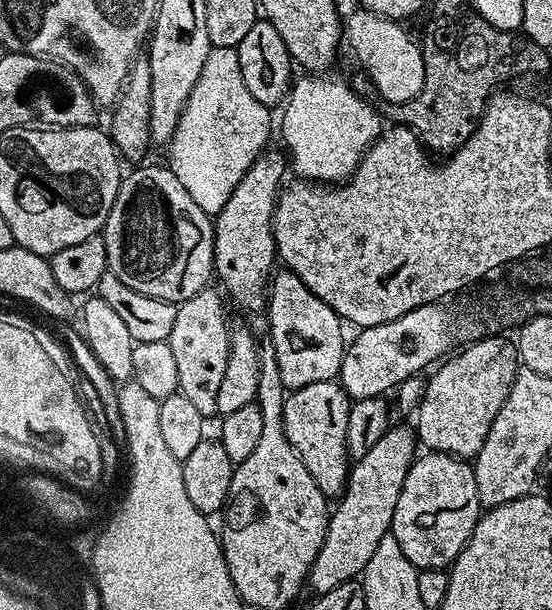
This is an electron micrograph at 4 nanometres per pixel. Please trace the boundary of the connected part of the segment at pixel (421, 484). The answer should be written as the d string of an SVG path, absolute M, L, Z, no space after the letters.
M423 452L412 462L405 476L405 484L401 484L401 497L397 499L397 508L393 511L391 533L401 544L406 559L411 561L418 571L447 570L465 548L473 528L479 523L480 513L476 467L470 461L455 458L451 454Z

